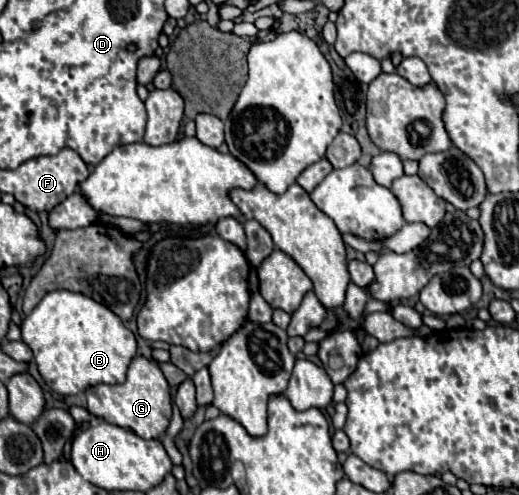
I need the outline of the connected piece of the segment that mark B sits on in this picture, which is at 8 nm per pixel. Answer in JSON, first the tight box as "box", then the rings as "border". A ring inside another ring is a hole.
{"box":[21,290,137,394],"border":[[[69,290],[49,292],[35,306],[35,310],[23,320],[21,336],[23,342],[33,350],[41,376],[59,394],[79,394],[95,384],[123,384],[129,362],[137,352],[137,342],[133,332],[125,328],[125,324],[107,306],[101,306],[99,302],[95,302],[85,294],[77,294]]]}

